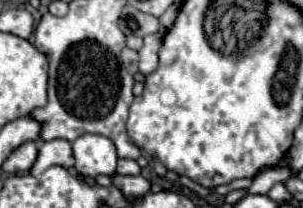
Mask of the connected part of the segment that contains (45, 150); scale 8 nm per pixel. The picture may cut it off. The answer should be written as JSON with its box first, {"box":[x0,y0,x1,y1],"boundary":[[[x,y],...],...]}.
{"box":[29,139,73,175],"boundary":[[[65,139],[43,141],[39,145],[39,155],[37,155],[33,167],[29,169],[29,173],[41,175],[51,165],[61,165],[65,169],[73,167],[73,149],[71,149],[69,141],[65,141]]]}

